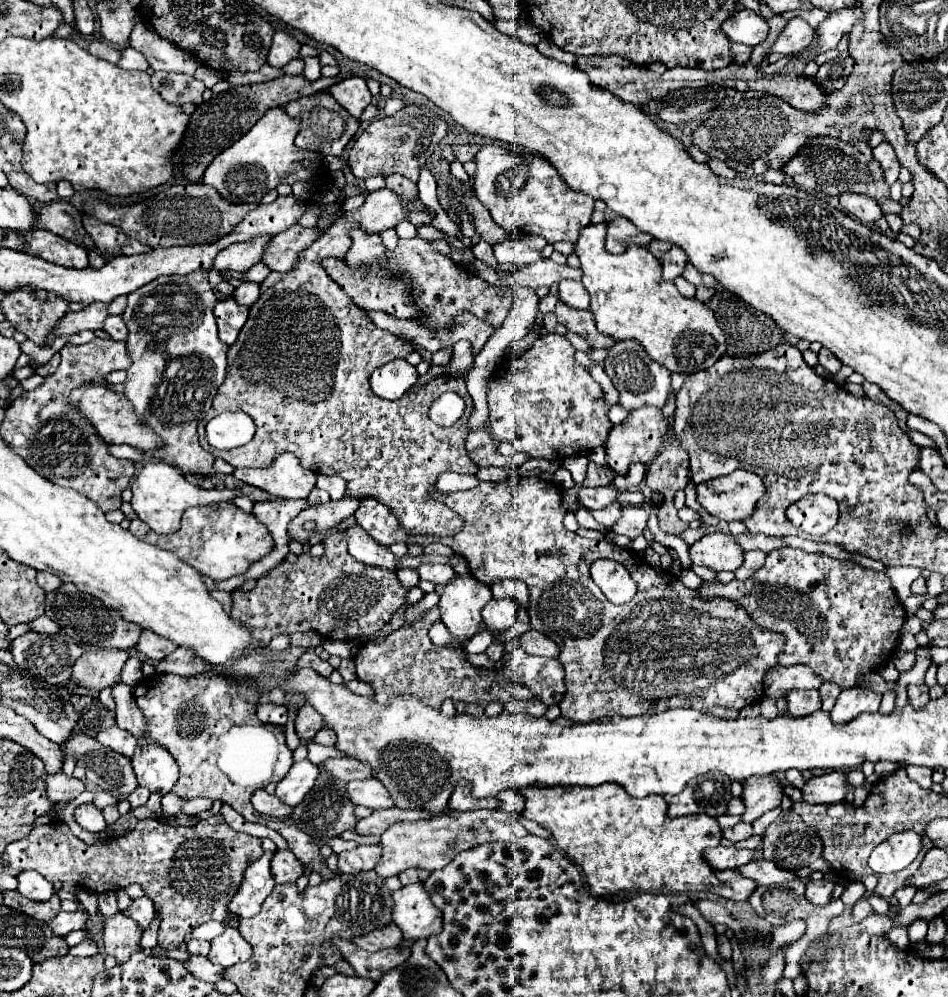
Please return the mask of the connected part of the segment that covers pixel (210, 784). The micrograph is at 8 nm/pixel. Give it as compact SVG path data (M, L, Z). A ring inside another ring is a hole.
M209 671L209 673L201 673L201 675L193 675L193 677L155 673L151 677L145 677L137 685L133 689L133 695L135 695L135 701L137 701L137 705L139 705L139 709L141 709L143 717L145 717L145 723L147 723L145 739L155 741L157 745L165 747L175 757L175 761L179 765L179 779L177 779L171 793L175 793L181 799L209 797L209 799L217 799L221 803L231 805L247 821L263 823L263 825L275 829L287 841L289 849L295 853L295 857L303 863L305 869L321 873L323 881L335 877L335 873L327 867L327 861L321 855L316 839L305 833L305 831L299 831L299 827L295 827L295 821L291 817L275 819L275 817L269 817L269 815L259 815L253 809L251 801L249 801L251 793L264 788L272 782L279 782L287 775L287 771L293 765L291 751L285 745L283 727L259 723L259 719L255 717L255 705L253 703L257 703L257 699L259 699L257 689L251 689L249 683L231 681L229 677L225 677L223 671L221 673L219 671Z

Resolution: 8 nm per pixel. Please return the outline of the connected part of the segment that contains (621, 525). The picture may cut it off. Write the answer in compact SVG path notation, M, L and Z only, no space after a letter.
M625 507L623 517L619 519L619 523L615 523L611 531L625 535L629 539L637 539L639 535L643 535L647 521L649 521L649 513L645 507Z

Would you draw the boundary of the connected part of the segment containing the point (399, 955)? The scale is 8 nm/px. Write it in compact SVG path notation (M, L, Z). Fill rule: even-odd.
M339 937L333 939L333 945L339 949L343 961L347 961L353 967L357 977L373 979L373 981L377 981L383 973L395 969L409 957L409 949L405 949L405 951L383 949L383 951L369 953L369 951L363 951L361 947L357 947L355 943L339 939Z

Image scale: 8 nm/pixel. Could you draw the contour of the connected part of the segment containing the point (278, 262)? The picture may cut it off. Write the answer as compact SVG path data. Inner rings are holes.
M293 225L287 231L275 235L265 251L263 251L263 263L271 269L271 271L279 271L279 273L287 273L295 267L295 263L299 261L299 255L313 243L319 239L319 235L323 235L327 229L319 229L319 227L301 227L301 225Z

